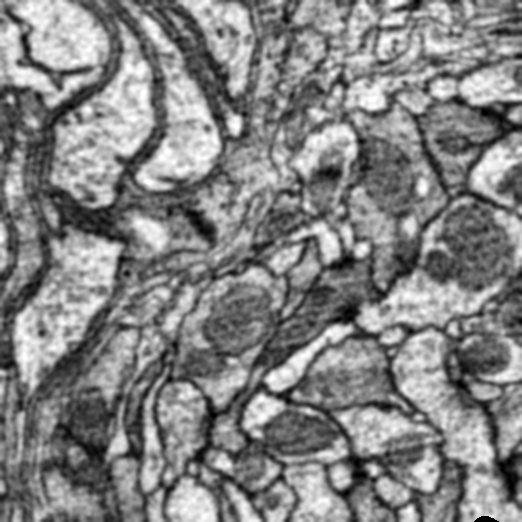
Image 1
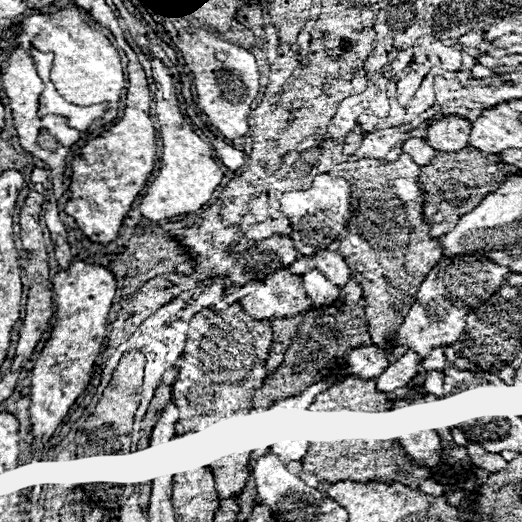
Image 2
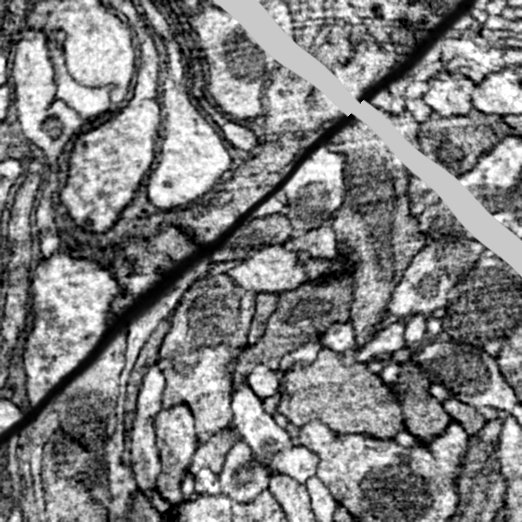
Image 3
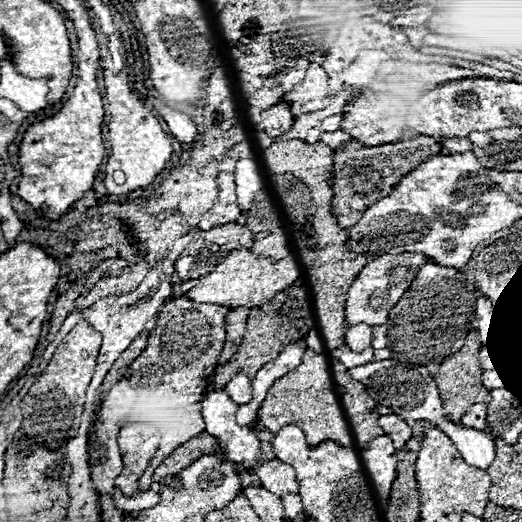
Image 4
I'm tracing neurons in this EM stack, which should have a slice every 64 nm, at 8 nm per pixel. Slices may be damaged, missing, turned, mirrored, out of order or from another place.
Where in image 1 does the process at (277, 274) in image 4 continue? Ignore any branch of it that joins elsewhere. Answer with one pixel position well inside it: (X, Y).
(281, 262)

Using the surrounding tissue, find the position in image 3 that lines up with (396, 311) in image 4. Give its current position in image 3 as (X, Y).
(450, 295)

